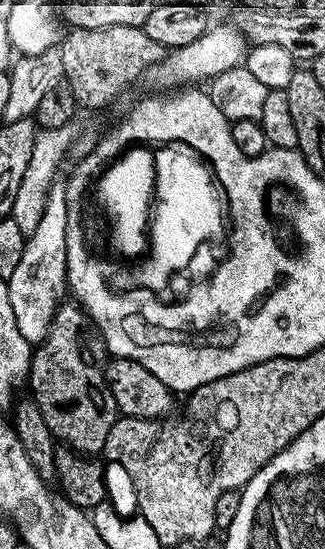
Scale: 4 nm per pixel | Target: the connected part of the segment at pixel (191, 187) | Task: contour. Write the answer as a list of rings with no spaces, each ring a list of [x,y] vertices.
[[[176,142],[176,152],[160,146],[158,162],[150,156],[150,166],[150,208],[144,214],[138,234],[142,236],[142,248],[126,258],[116,258],[116,270],[110,270],[106,279],[110,280],[112,296],[147,292],[160,312],[171,312],[170,304],[174,298],[180,298],[179,282],[186,282],[186,274],[210,282],[219,277],[220,252],[214,252],[214,236],[224,236],[221,204],[216,200],[214,188],[208,184],[208,180],[218,180],[218,176],[210,174],[214,172],[212,162],[184,142]]]

